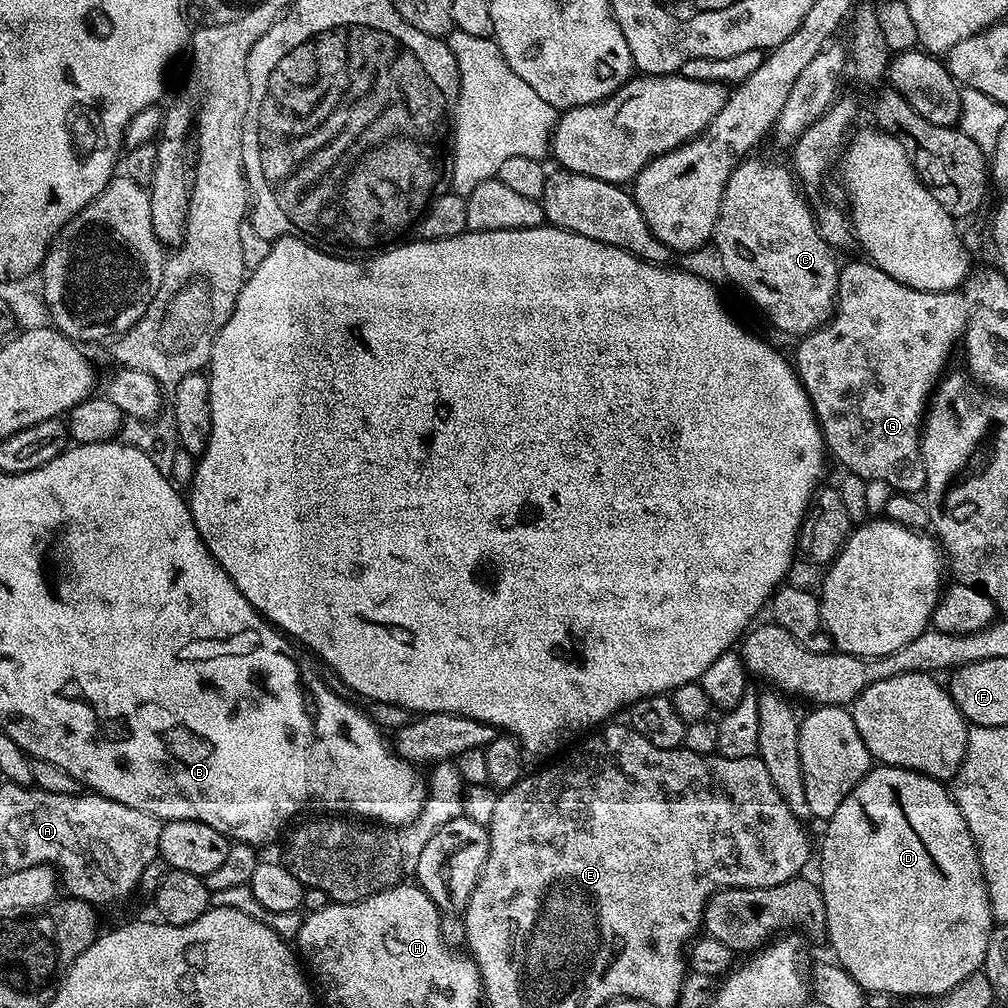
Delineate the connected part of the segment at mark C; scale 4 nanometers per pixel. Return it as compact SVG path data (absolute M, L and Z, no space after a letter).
M745 158L737 164L726 182L726 190L722 190L722 206L718 214L716 235L714 237L716 252L720 255L720 264L724 267L725 274L764 311L765 318L768 319L778 331L785 332L786 335L793 336L793 338L809 336L814 330L821 328L823 324L829 323L834 315L834 309L836 307L836 287L838 286L838 278L840 277L840 268L835 260L837 257L834 255L834 249L830 246L826 246L826 242L822 242L822 234L818 234L818 226L816 225L814 214L808 205L808 199L805 198L791 167L784 165L783 168L782 165L775 164L772 160L752 159L756 158Z

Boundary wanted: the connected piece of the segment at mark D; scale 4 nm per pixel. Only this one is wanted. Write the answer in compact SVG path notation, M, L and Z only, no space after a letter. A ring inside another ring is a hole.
M887 766L873 767L864 775L862 782L842 798L842 806L834 810L834 814L826 821L824 845L819 845L820 878L818 885L824 895L826 906L826 922L828 923L828 944L834 955L835 963L839 964L864 988L865 993L885 992L888 996L916 996L927 998L941 996L958 982L970 978L970 974L981 971L986 958L986 946L990 942L990 934L994 927L992 907L988 897L988 887L982 874L980 859L976 853L976 843L966 826L966 818L958 810L952 793L941 781L930 778L921 772L905 768L890 768Z

